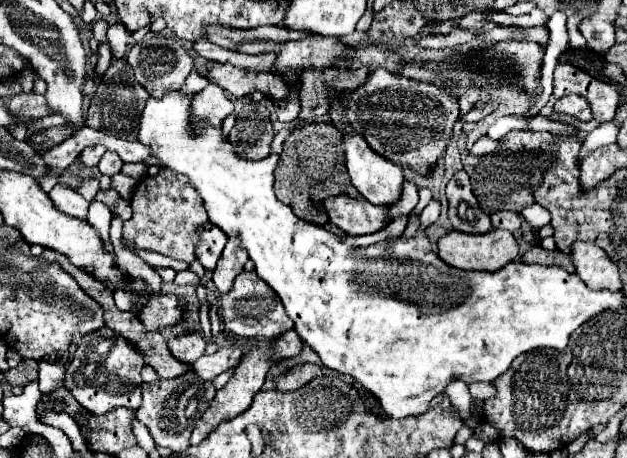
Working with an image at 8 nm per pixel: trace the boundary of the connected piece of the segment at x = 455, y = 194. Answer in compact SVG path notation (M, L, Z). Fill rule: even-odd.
M459 170L447 184L449 200L449 220L455 230L467 234L485 234L493 230L487 214L481 212L477 198L471 192L469 176L465 170Z

